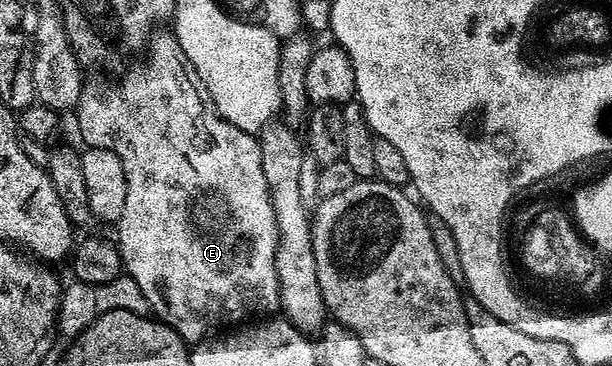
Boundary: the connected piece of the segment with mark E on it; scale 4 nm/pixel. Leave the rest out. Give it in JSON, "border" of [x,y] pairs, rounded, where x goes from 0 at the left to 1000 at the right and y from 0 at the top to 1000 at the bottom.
{"border":[[[265,74],[247,90],[235,137],[237,156],[239,178],[225,178],[221,189],[208,186],[198,202],[198,208],[201,205],[199,221],[190,224],[188,232],[142,230],[136,240],[134,265],[124,290],[127,352],[134,361],[136,380],[142,385],[139,393],[145,404],[190,413],[196,445],[203,445],[203,489],[209,500],[209,533],[203,533],[203,577],[196,577],[196,598],[190,609],[190,626],[193,626],[190,667],[199,691],[204,743],[219,765],[222,784],[229,784],[229,795],[235,795],[235,817],[242,817],[250,863],[257,874],[278,899],[286,899],[296,915],[299,932],[322,937],[338,915],[348,913],[355,902],[350,899],[355,888],[376,893],[384,883],[400,880],[395,877],[400,866],[415,866],[420,855],[448,861],[456,852],[461,820],[458,817],[458,784],[451,751],[451,675],[454,672],[451,587],[441,541],[441,503],[438,489],[431,489],[431,456],[425,445],[425,402],[417,366],[392,358],[392,347],[373,336],[373,347],[377,350],[369,352],[366,347],[366,380],[353,385],[353,396],[350,396],[353,407],[340,413],[337,402],[330,407],[330,396],[314,396],[310,391],[314,363],[317,363],[317,347],[314,347],[317,325],[324,320],[327,303],[330,309],[348,303],[350,287],[345,281],[343,268],[337,262],[335,240],[327,230],[324,213],[317,208],[310,169],[299,150],[294,117],[284,104],[283,87]]]}

